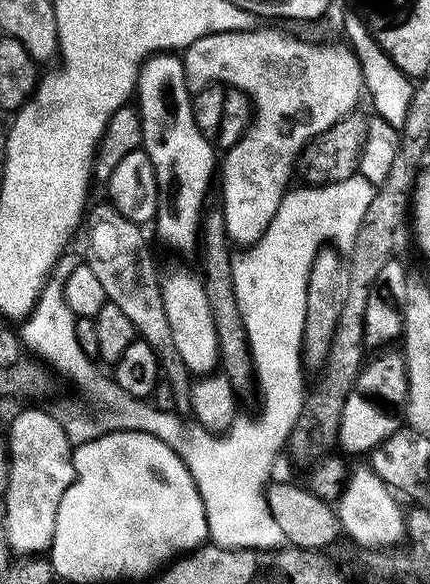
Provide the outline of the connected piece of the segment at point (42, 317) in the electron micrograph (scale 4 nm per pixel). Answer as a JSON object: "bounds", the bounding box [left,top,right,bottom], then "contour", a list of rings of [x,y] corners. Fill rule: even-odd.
{"bounds":[18,176,374,549],"contour":[[[362,176],[351,177],[350,179],[342,179],[338,183],[330,183],[329,185],[308,185],[303,187],[304,189],[296,189],[296,187],[289,188],[288,192],[284,194],[284,198],[280,200],[280,206],[278,211],[274,215],[274,219],[270,219],[270,225],[266,227],[264,234],[262,234],[255,243],[247,246],[240,254],[236,253],[231,258],[232,260],[232,277],[233,277],[233,289],[234,295],[237,297],[238,311],[241,313],[242,323],[245,325],[245,333],[248,336],[249,351],[252,357],[252,367],[255,373],[254,381],[258,386],[258,393],[260,389],[260,397],[264,400],[264,414],[261,417],[256,418],[254,421],[250,417],[243,417],[243,415],[237,415],[233,419],[233,423],[227,432],[223,432],[219,435],[215,433],[205,432],[203,426],[197,423],[188,423],[186,426],[185,418],[182,418],[166,411],[162,411],[158,406],[149,403],[147,400],[139,397],[132,397],[126,391],[122,391],[122,387],[116,384],[115,380],[111,376],[103,377],[102,374],[96,370],[97,362],[90,356],[86,350],[80,346],[80,337],[76,334],[76,323],[78,323],[78,317],[73,314],[70,307],[67,306],[64,293],[66,281],[70,278],[72,271],[85,264],[85,256],[75,249],[67,250],[56,261],[55,267],[52,269],[51,275],[48,277],[47,284],[44,285],[43,291],[40,293],[40,297],[36,300],[36,306],[31,311],[31,314],[23,318],[21,329],[18,329],[18,336],[27,352],[35,355],[53,374],[58,375],[61,373],[68,381],[73,381],[94,404],[97,405],[100,410],[97,413],[87,413],[84,409],[68,409],[64,414],[59,414],[58,420],[62,428],[64,428],[64,434],[68,436],[68,444],[75,447],[82,443],[90,443],[94,439],[98,439],[103,433],[145,433],[146,435],[154,435],[158,439],[162,439],[162,443],[166,443],[166,447],[170,447],[176,454],[184,461],[184,466],[190,471],[190,475],[194,479],[194,483],[198,487],[200,492],[200,498],[204,504],[204,510],[206,511],[206,523],[208,524],[208,536],[211,544],[218,545],[220,547],[226,547],[227,549],[279,549],[285,544],[284,536],[282,535],[282,527],[278,527],[278,523],[274,520],[274,515],[270,515],[270,507],[268,506],[268,498],[266,496],[266,490],[270,484],[270,478],[268,478],[268,472],[272,469],[272,464],[276,461],[276,456],[282,453],[282,450],[288,444],[288,436],[290,431],[294,431],[294,423],[298,423],[298,415],[302,411],[304,406],[304,398],[306,396],[306,385],[303,385],[305,374],[301,372],[302,365],[300,362],[300,351],[298,348],[298,338],[302,333],[302,327],[304,326],[304,320],[306,319],[306,287],[308,286],[308,276],[310,275],[310,267],[314,263],[316,258],[316,252],[319,249],[325,248],[327,243],[331,243],[337,250],[347,251],[351,249],[354,243],[354,235],[358,235],[358,227],[362,227],[362,218],[366,216],[366,207],[370,207],[370,199],[374,192],[374,186],[368,182]]]}

